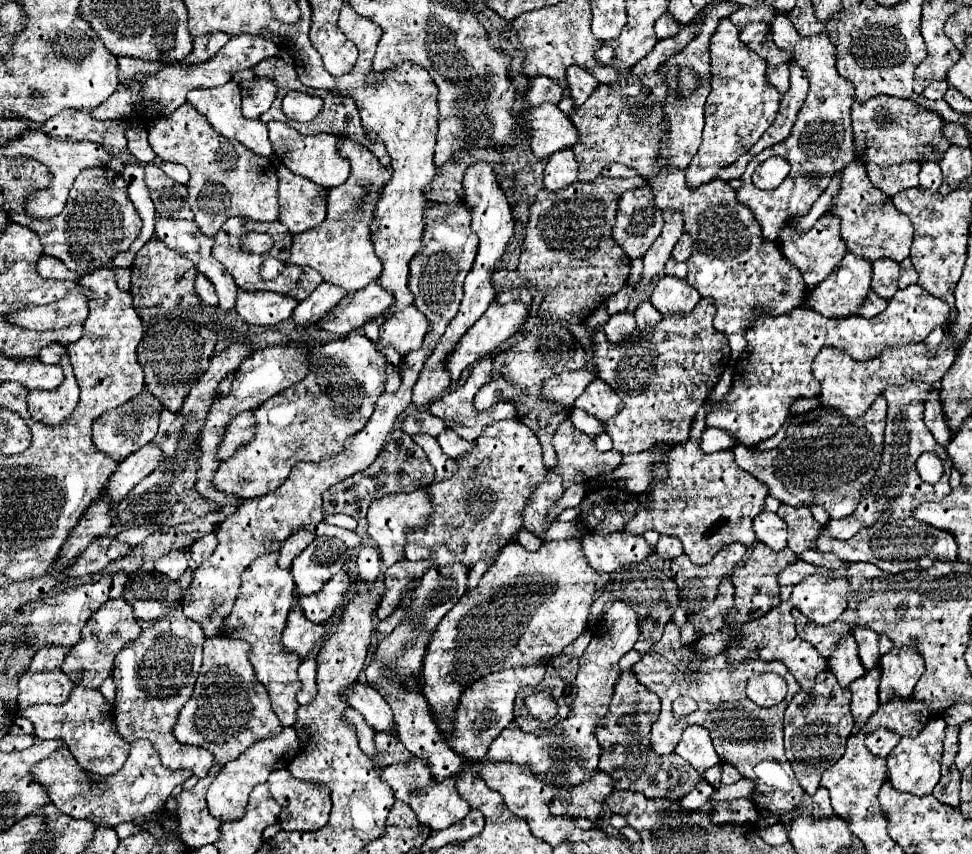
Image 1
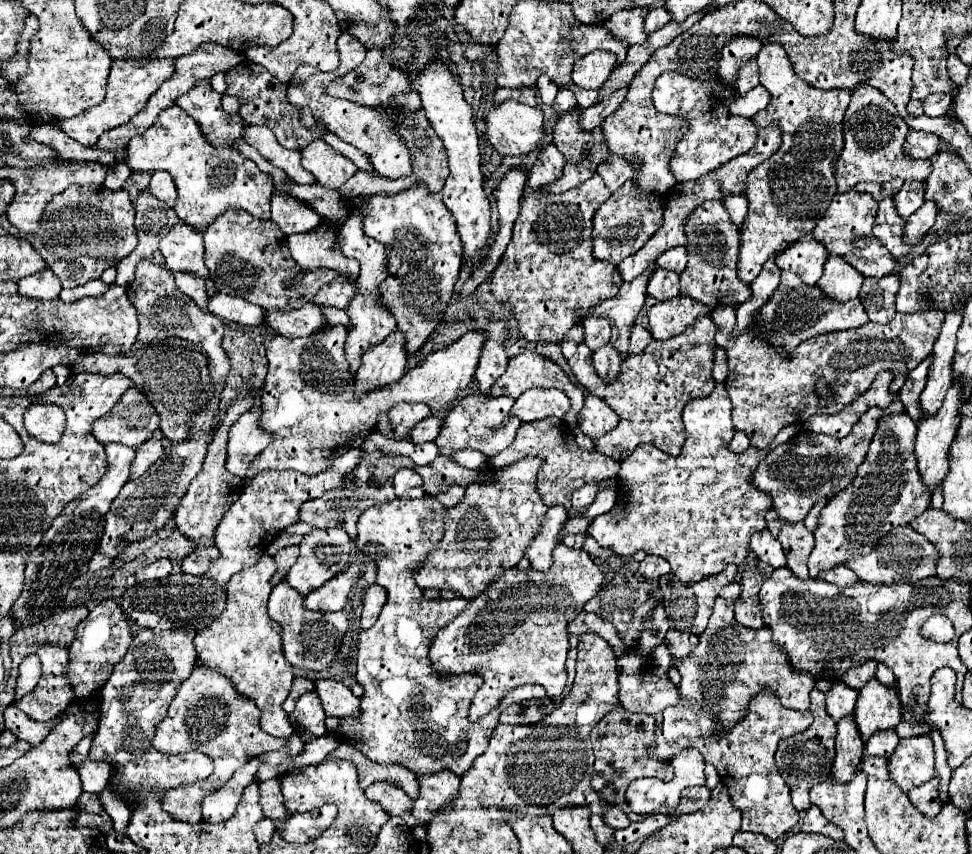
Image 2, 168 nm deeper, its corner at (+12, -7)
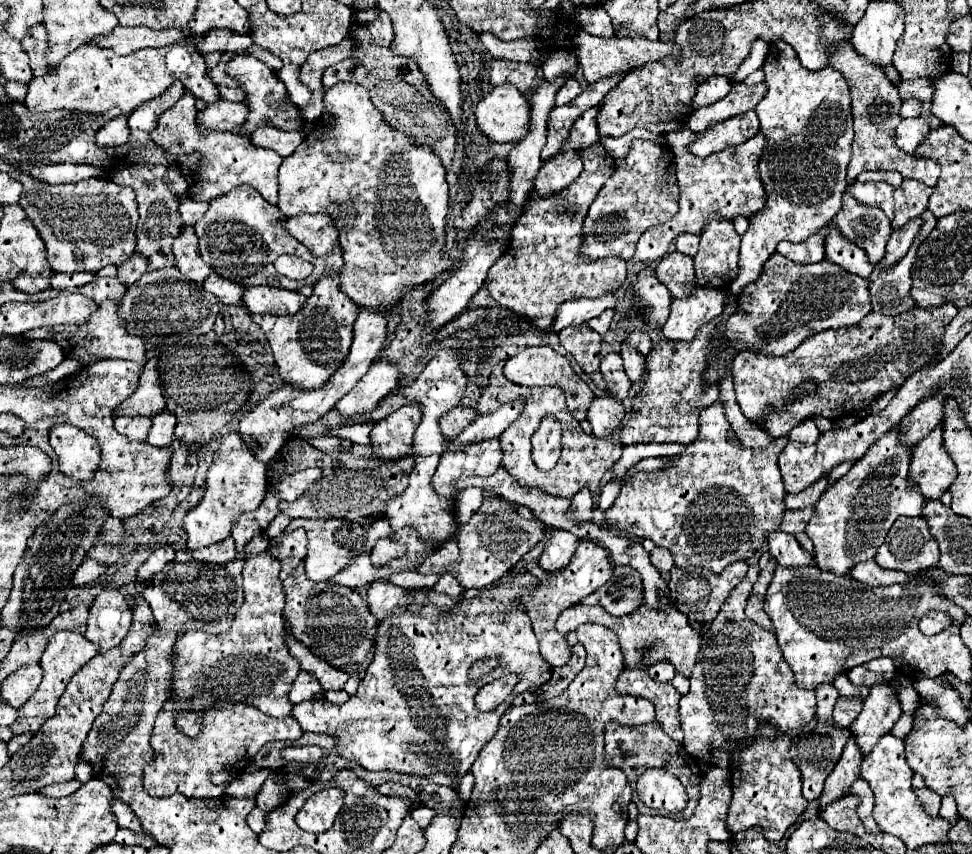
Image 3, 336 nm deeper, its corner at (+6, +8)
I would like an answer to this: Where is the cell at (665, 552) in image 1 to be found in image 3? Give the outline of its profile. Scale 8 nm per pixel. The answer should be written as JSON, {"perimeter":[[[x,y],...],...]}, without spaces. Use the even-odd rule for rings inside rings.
{"perimeter":[[[655,548],[653,552],[651,552],[651,564],[659,570],[659,572],[663,572],[663,574],[667,574],[671,568],[673,568],[673,556],[665,550],[665,548]]]}

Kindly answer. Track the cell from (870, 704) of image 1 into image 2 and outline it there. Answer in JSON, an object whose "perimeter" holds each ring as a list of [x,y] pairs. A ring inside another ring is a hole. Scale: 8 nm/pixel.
{"perimeter":[[[853,717],[841,719],[841,725],[837,725],[837,739],[835,739],[835,763],[833,763],[833,779],[839,783],[849,783],[855,777],[857,765],[863,755],[863,743],[857,735],[857,727],[853,727]]]}

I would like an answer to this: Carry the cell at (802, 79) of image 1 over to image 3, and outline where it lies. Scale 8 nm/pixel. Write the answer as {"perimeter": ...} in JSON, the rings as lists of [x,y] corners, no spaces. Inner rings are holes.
{"perimeter":[[[687,126],[667,134],[667,144],[671,146],[675,154],[675,164],[677,164],[677,184],[679,184],[679,212],[667,222],[659,224],[655,228],[649,228],[637,244],[635,256],[631,258],[633,262],[643,262],[643,264],[653,264],[655,260],[661,260],[667,254],[669,244],[683,232],[691,234],[701,234],[707,218],[711,214],[717,214],[719,218],[733,220],[735,216],[753,216],[757,210],[763,208],[765,202],[765,190],[759,178],[757,162],[761,158],[761,152],[765,148],[763,134],[759,132],[751,140],[735,146],[735,148],[725,148],[721,152],[715,152],[703,160],[695,158],[689,150],[687,144],[695,140],[695,132],[691,132]]]}

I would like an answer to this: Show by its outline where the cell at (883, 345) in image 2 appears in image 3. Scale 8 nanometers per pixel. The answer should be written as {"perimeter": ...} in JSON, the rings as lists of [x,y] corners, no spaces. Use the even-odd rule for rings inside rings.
{"perimeter":[[[941,304],[935,308],[911,308],[899,316],[883,316],[879,312],[869,312],[859,324],[851,328],[837,328],[831,332],[821,332],[817,336],[809,336],[799,344],[799,348],[791,350],[785,356],[767,356],[755,354],[751,350],[743,350],[733,360],[733,384],[737,394],[737,404],[741,406],[743,414],[765,428],[765,432],[773,438],[785,436],[797,426],[801,420],[809,416],[823,416],[839,420],[843,416],[851,416],[855,408],[861,408],[863,402],[871,402],[879,394],[885,394],[891,386],[901,386],[907,376],[923,368],[931,358],[937,356],[943,328],[955,318],[955,304]],[[813,382],[813,392],[799,392],[797,390],[805,384]]]}

